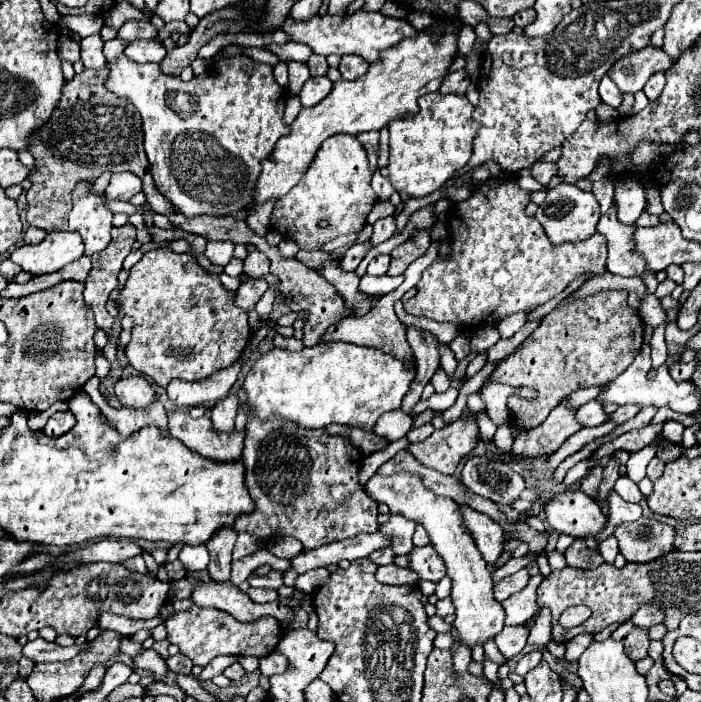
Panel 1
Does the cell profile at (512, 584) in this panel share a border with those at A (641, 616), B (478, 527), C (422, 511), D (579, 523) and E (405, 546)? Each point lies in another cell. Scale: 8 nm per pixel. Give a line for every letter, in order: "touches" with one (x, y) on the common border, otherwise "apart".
A: apart
B: apart
C: touches (493, 595)
D: apart
E: apart

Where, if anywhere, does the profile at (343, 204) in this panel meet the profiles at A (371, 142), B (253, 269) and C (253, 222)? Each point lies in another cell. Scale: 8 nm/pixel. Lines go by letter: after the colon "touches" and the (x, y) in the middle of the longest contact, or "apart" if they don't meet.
A: touches (366, 154)
B: apart
C: touches (270, 214)

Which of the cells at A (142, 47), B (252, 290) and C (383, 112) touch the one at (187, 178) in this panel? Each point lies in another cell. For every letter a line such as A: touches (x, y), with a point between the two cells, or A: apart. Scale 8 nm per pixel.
A: touches (138, 61)
B: apart
C: touches (261, 168)

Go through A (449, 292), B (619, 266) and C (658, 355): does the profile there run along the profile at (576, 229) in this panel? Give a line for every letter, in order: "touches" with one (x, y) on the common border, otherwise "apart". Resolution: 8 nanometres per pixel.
A: touches (558, 243)
B: touches (597, 222)
C: apart

